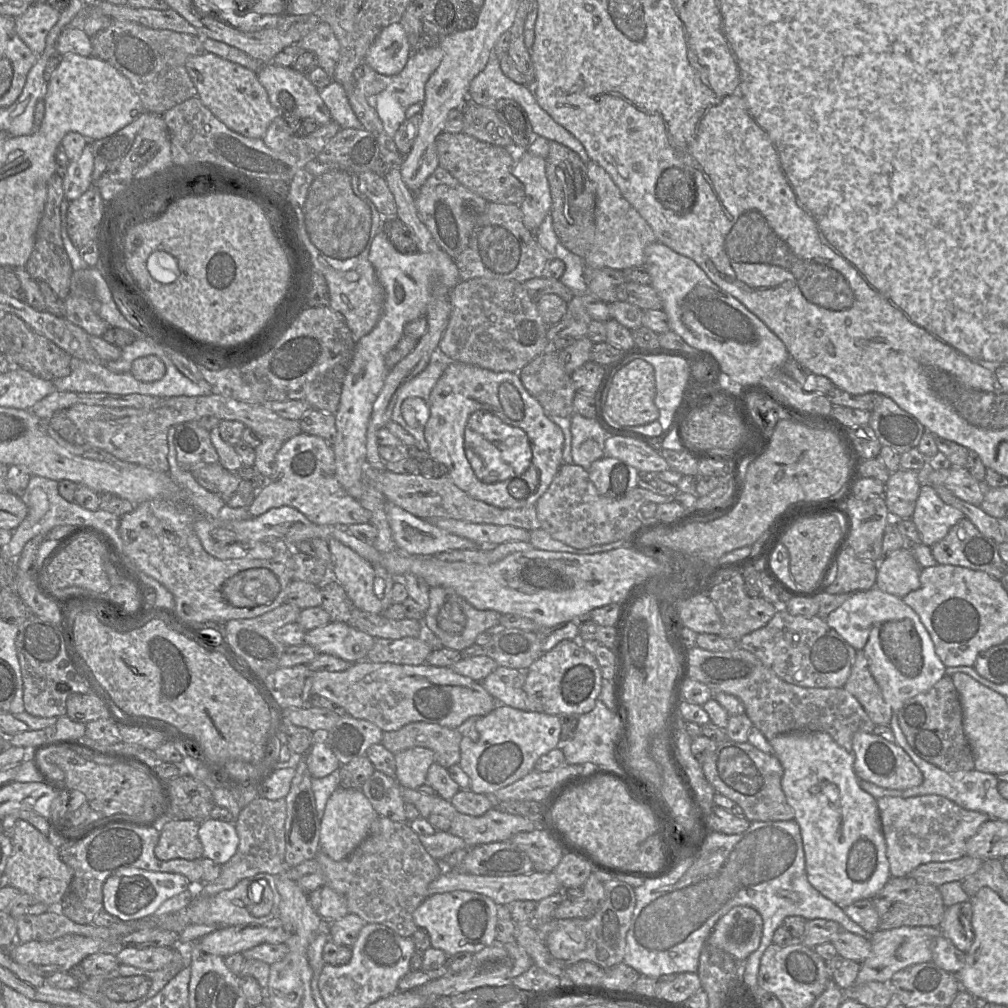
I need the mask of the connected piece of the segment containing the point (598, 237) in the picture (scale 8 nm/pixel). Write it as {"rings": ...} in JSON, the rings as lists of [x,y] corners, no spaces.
{"rings":[[[593,161],[587,164],[587,173],[595,186],[595,237],[592,246],[583,258],[590,269],[610,268],[624,270],[644,266],[645,248],[656,242],[656,236],[638,211],[623,197],[608,172]]]}

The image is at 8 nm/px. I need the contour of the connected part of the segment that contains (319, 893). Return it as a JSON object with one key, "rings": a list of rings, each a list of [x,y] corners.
{"rings":[[[327,885],[308,894],[309,902],[326,923],[332,923],[349,913],[346,900]]]}

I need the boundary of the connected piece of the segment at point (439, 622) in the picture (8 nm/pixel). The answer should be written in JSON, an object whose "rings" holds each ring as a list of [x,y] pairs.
{"rings":[[[444,587],[429,588],[429,608],[423,616],[423,633],[431,631],[443,646],[461,651],[475,643],[476,637],[488,628],[498,625],[502,614],[493,610],[478,610],[453,590]]]}

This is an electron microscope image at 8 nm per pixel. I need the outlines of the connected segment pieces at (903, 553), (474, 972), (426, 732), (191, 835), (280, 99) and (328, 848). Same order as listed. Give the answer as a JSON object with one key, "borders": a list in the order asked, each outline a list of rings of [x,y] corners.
{"borders":[[[[900,549],[883,556],[878,562],[875,586],[903,598],[920,587],[921,569],[912,551]]],[[[495,940],[492,945],[473,954],[471,964],[464,972],[431,980],[408,991],[416,991],[424,996],[453,996],[483,986],[505,986],[512,984],[516,977],[533,965],[533,960],[517,943],[501,943]]],[[[411,722],[397,731],[383,732],[381,744],[393,755],[415,747],[434,752],[434,761],[442,767],[459,764],[462,735],[439,724]]],[[[161,820],[155,826],[160,827],[159,841],[155,855],[159,860],[172,859],[200,860],[203,857],[203,846],[198,836],[202,821],[197,820]]],[[[273,62],[264,63],[257,77],[268,93],[270,103],[280,112],[283,118],[312,118],[321,126],[332,120],[330,112],[322,100],[319,90],[310,82],[307,76],[292,67],[283,67]]],[[[339,786],[329,797],[321,819],[319,850],[335,861],[349,856],[369,835],[378,814],[361,789]]]]}

